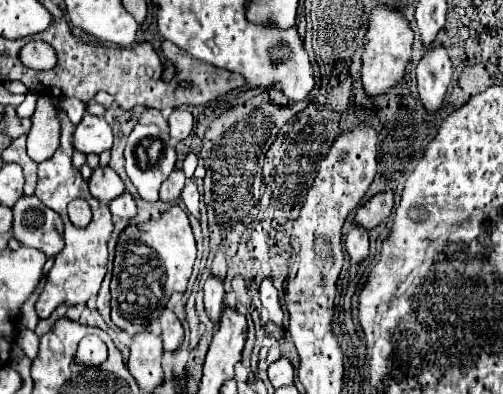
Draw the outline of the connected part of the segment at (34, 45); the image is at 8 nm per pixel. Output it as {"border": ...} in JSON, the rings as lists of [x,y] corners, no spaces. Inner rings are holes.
{"border":[[[35,40],[23,46],[19,52],[19,59],[27,68],[33,70],[51,70],[57,64],[55,50],[49,44],[35,42]]]}

